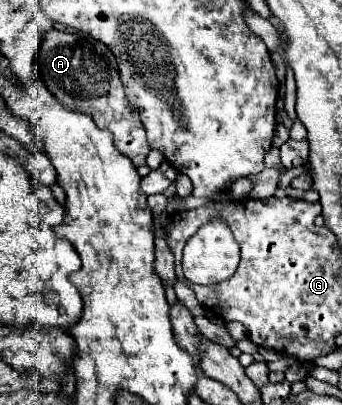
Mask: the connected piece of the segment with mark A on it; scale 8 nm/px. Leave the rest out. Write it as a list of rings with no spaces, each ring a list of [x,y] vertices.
[[[55,29],[49,31],[37,53],[37,73],[61,103],[71,105],[81,113],[89,113],[97,127],[109,129],[113,133],[117,151],[129,157],[135,167],[145,165],[149,145],[139,121],[139,113],[135,113],[135,107],[125,99],[117,65],[97,51],[89,39],[83,39],[75,33],[63,33]]]

